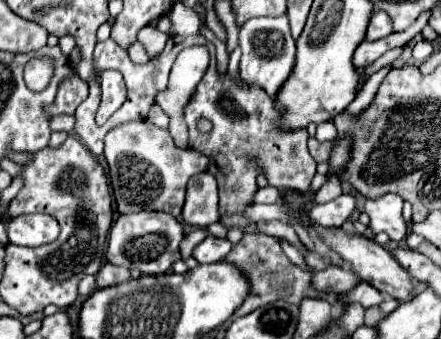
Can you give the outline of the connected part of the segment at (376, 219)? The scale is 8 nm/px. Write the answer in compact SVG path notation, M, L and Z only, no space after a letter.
M381 195L381 199L367 199L365 213L369 215L369 227L373 233L385 231L393 241L403 241L407 235L407 223L401 217L403 199L399 195Z

